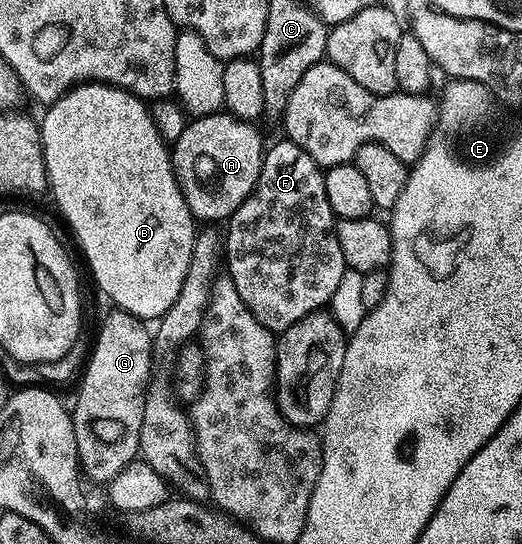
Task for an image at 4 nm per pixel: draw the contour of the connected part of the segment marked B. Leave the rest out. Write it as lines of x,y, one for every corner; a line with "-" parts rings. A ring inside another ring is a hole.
91,82
75,86
64,97
57,98
47,110
50,111
40,118
40,129
48,190
49,193
54,193
54,202
58,205
59,212
66,217
71,232
78,237
78,246
82,249
87,264
90,265
90,274
94,277
95,284
114,301
113,305
117,309
143,320
151,320
150,318
161,320
168,312
168,308
172,308
172,304
176,304
176,296
180,296
184,276
188,276
188,264
192,260
192,248
196,237
196,229
194,230
196,221
178,187
171,162
171,151
168,149
167,143
163,142
156,132
156,124
152,124
149,105
143,99
129,94
118,86

